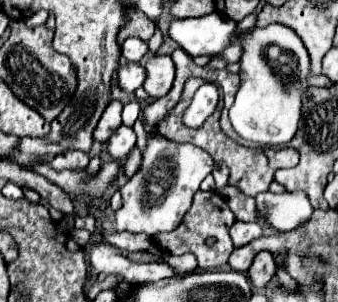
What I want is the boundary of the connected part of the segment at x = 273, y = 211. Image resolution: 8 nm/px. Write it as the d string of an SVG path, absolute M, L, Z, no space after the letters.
M284 191L284 193L258 193L256 197L258 219L280 233L288 233L302 223L310 221L314 211L308 195L304 191Z

